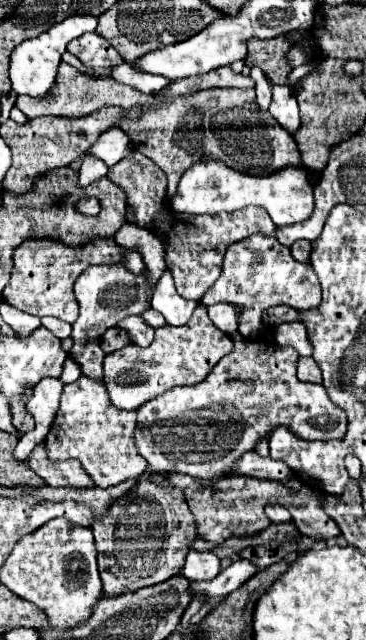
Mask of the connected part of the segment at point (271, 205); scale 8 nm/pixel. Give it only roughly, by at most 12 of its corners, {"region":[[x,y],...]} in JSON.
{"region":[[196,162],[171,198],[175,214],[261,206],[277,226],[313,214],[299,168],[245,176]]}

